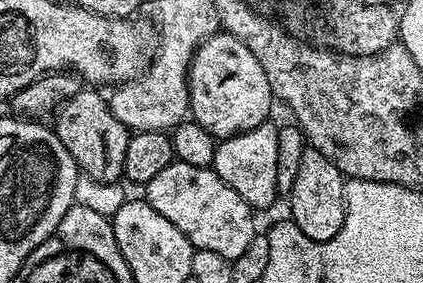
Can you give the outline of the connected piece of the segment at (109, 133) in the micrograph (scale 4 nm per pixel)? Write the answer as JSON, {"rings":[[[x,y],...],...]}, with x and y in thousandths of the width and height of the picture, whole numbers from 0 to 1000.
{"rings":[[[196,311],[177,339],[142,364],[125,456],[147,495],[149,516],[168,537],[184,597],[208,633],[234,650],[265,650],[293,618],[300,509],[310,466],[262,396],[251,343],[227,325],[234,329],[220,311]]]}

